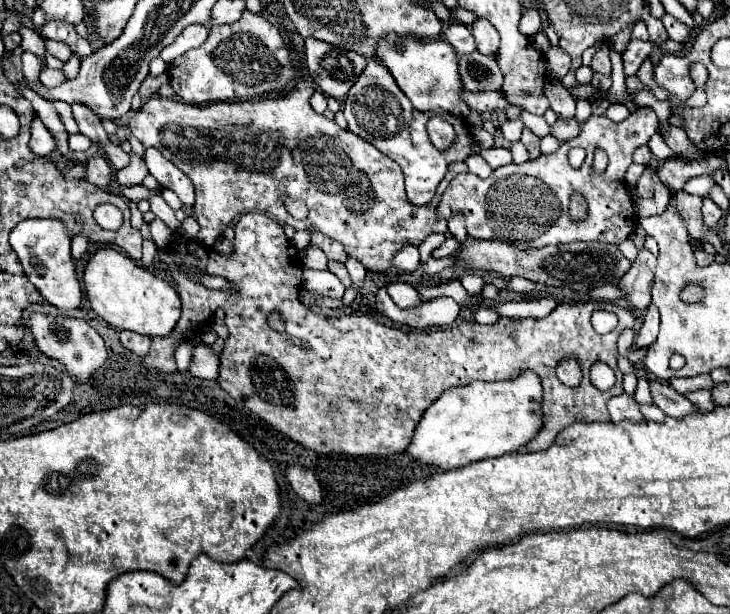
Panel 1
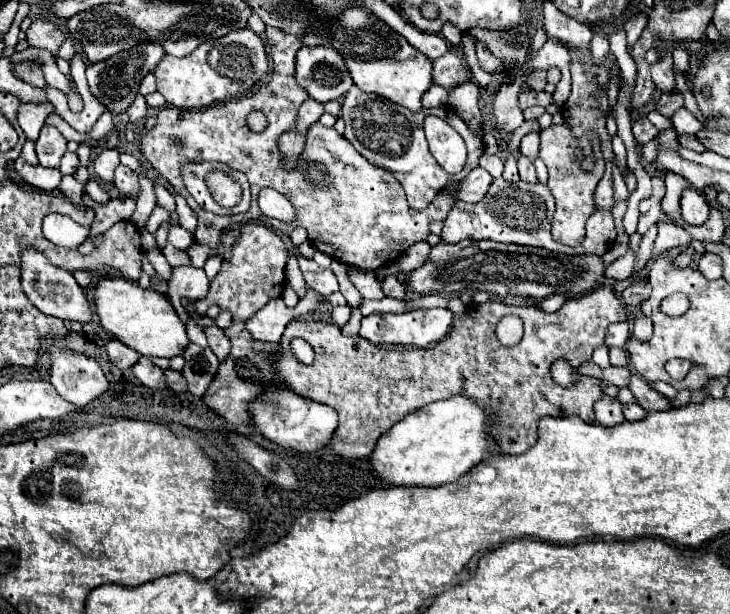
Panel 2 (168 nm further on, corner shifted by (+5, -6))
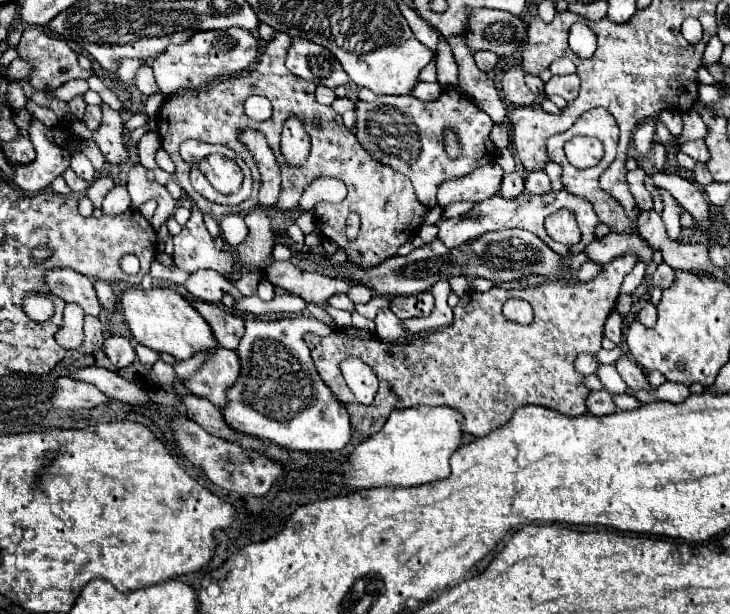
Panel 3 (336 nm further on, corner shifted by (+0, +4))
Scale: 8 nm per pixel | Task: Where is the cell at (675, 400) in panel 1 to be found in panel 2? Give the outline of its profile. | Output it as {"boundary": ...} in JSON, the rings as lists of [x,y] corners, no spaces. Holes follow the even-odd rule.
{"boundary":[[[632,375],[630,377],[630,391],[634,393],[636,397],[636,403],[642,405],[648,413],[652,411],[666,411],[672,407],[672,403],[664,397],[664,395],[658,395],[658,391],[654,391],[642,377],[638,375]]]}

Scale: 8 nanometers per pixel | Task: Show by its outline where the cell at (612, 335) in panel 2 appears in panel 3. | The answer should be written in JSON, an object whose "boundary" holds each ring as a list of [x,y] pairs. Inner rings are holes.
{"boundary":[[[613,311],[609,315],[609,319],[605,323],[605,337],[619,345],[619,341],[621,341],[621,315],[619,315],[619,311]]]}

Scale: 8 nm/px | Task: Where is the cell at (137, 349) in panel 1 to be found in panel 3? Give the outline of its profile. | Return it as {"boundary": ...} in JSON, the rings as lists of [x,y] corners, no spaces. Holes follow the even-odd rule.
{"boundary":[[[113,335],[113,337],[105,339],[103,351],[117,369],[127,367],[135,361],[135,351],[131,347],[131,341],[125,339],[125,337],[119,337],[119,335]]]}

